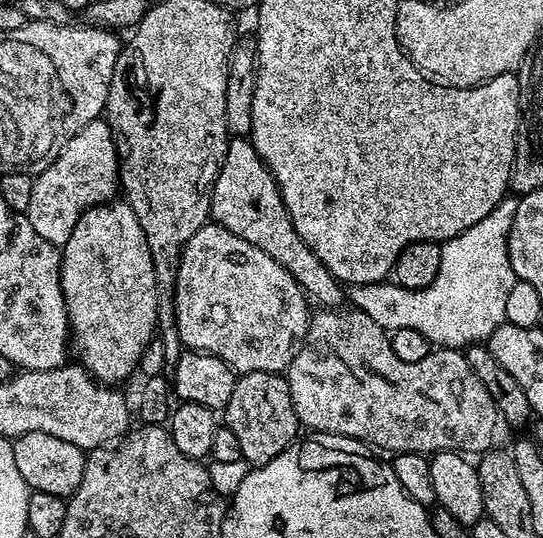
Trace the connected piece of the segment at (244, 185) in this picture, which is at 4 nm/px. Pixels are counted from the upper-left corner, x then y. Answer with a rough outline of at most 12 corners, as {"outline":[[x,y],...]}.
{"outline":[[230,138],[210,188],[217,224],[272,255],[319,306],[342,282],[296,235],[254,144]]}

